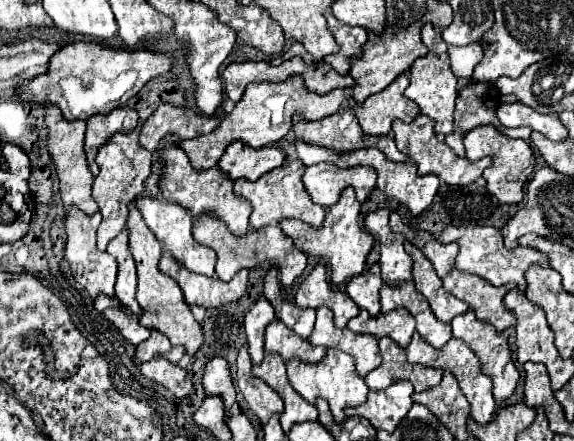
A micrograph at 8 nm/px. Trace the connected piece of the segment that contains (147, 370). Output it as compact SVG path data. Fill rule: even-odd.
M154 358L154 360L146 362L146 364L142 364L140 370L142 370L142 374L146 378L162 384L164 388L168 388L178 398L184 398L184 396L188 396L192 392L190 374L184 368L172 364L168 360L164 360L164 358Z

